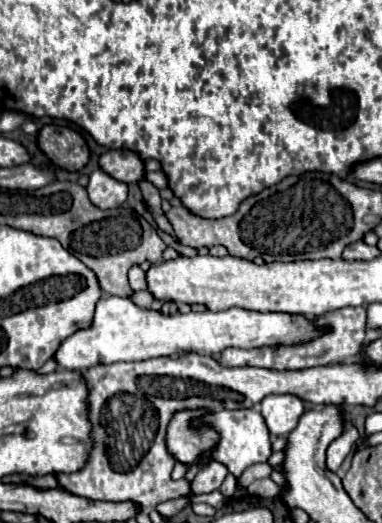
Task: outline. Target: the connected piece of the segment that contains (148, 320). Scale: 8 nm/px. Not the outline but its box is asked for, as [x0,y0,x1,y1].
[54,295,326,371]

